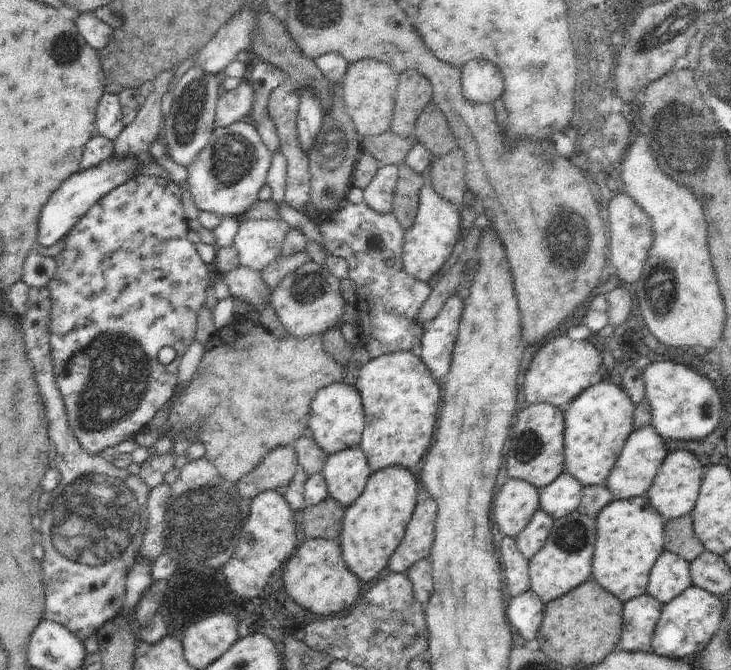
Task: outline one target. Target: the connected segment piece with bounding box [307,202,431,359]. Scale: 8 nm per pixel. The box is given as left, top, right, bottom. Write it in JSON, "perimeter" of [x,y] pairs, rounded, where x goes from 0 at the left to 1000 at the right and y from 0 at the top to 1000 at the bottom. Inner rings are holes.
{"perimeter":[[[495,301],[490,304],[469,303],[462,313],[451,319],[438,319],[432,313],[423,313],[420,321],[434,334],[442,355],[440,364],[449,379],[466,382],[475,388],[476,412],[484,418],[488,427],[488,446],[484,455],[491,466],[492,500],[495,500],[495,510],[501,510],[499,521],[505,524],[506,534],[513,536],[518,530],[542,524],[561,524],[564,519],[561,513],[565,513],[561,510],[561,504],[531,504],[534,499],[542,501],[542,496],[528,493],[528,490],[536,487],[534,481],[547,481],[547,478],[536,478],[536,475],[550,475],[550,481],[558,481],[558,484],[569,481],[573,463],[590,437],[590,428],[585,422],[573,419],[553,403],[551,355],[554,343],[547,337],[539,318],[534,316],[527,321],[516,318]]]}

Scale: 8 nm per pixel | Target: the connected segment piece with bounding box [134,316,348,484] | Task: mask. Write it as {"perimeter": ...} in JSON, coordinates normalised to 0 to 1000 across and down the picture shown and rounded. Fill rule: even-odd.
{"perimeter":[[[330,472],[327,476],[311,484],[305,491],[301,491],[298,496],[291,499],[286,504],[285,513],[280,513],[279,516],[282,516],[282,528],[279,528],[279,534],[275,536],[272,548],[264,561],[263,570],[252,582],[252,588],[245,596],[242,596],[238,601],[235,601],[235,597],[231,600],[233,606],[230,607],[234,610],[234,615],[231,627],[224,634],[224,639],[209,642],[205,640],[204,636],[200,636],[196,639],[194,645],[186,648],[183,657],[192,667],[211,669],[213,658],[223,651],[231,651],[235,655],[242,645],[252,642],[252,639],[259,637],[260,634],[276,634],[278,642],[269,651],[269,660],[282,664],[280,682],[295,697],[300,709],[311,722],[323,722],[332,710],[345,704],[345,701],[347,701],[358,690],[358,685],[378,667],[404,663],[405,657],[415,651],[416,642],[421,639],[423,612],[432,587],[445,576],[453,575],[454,572],[469,572],[471,567],[473,567],[476,543],[473,543],[473,546],[468,546],[442,521],[440,501],[430,500],[420,506],[409,506],[402,500],[393,499],[390,506],[382,506],[372,497],[368,497],[357,485],[357,482],[347,482],[339,478],[335,472]]]}

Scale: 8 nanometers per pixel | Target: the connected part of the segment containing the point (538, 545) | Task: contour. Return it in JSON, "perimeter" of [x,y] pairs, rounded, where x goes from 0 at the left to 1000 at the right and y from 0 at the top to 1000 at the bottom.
{"perimeter":[[[733,761],[722,785],[707,800],[709,821],[726,837],[744,815],[758,782],[756,773],[743,761]]]}

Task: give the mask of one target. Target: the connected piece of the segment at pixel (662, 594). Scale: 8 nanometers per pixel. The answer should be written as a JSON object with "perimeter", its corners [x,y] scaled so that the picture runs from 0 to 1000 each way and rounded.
{"perimeter":[[[907,819],[889,852],[884,887],[910,903],[944,873],[943,839],[925,825]]]}

